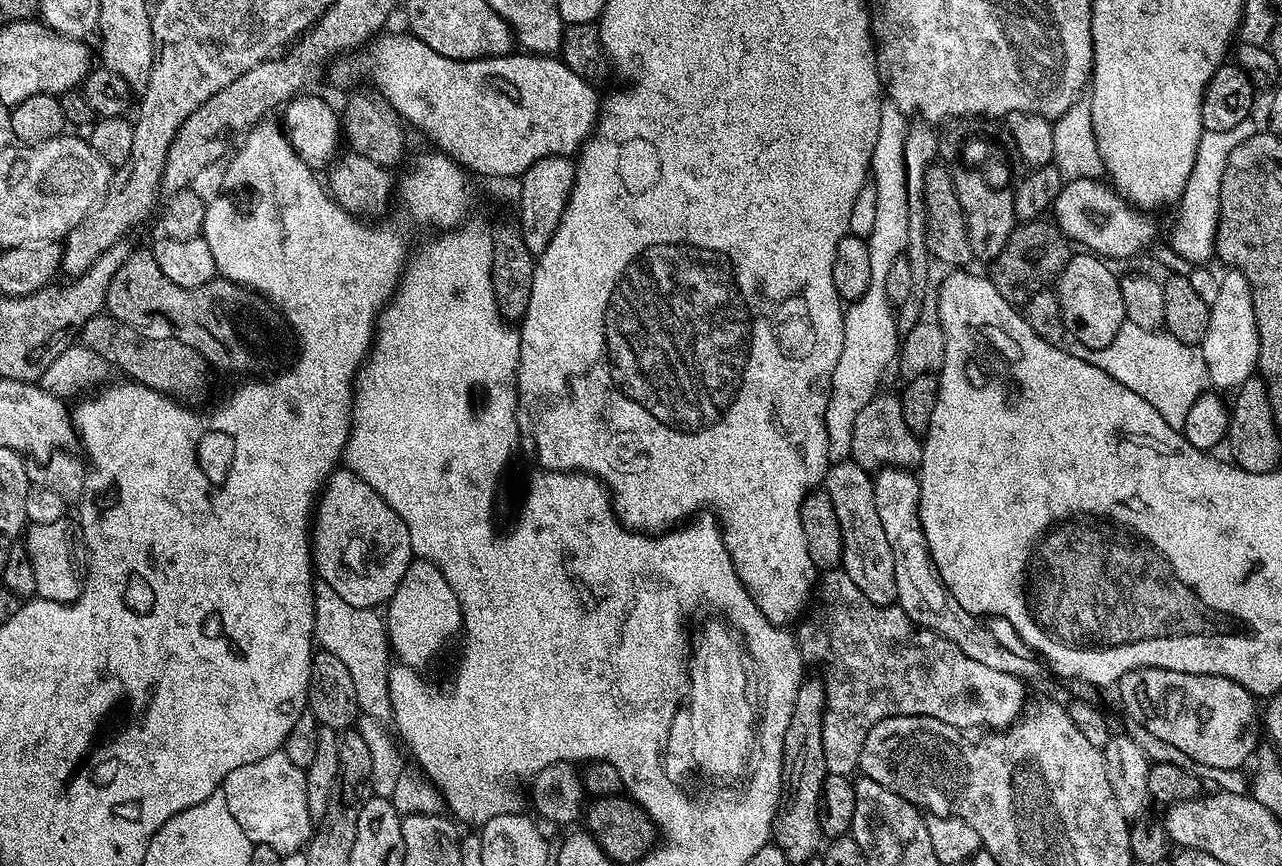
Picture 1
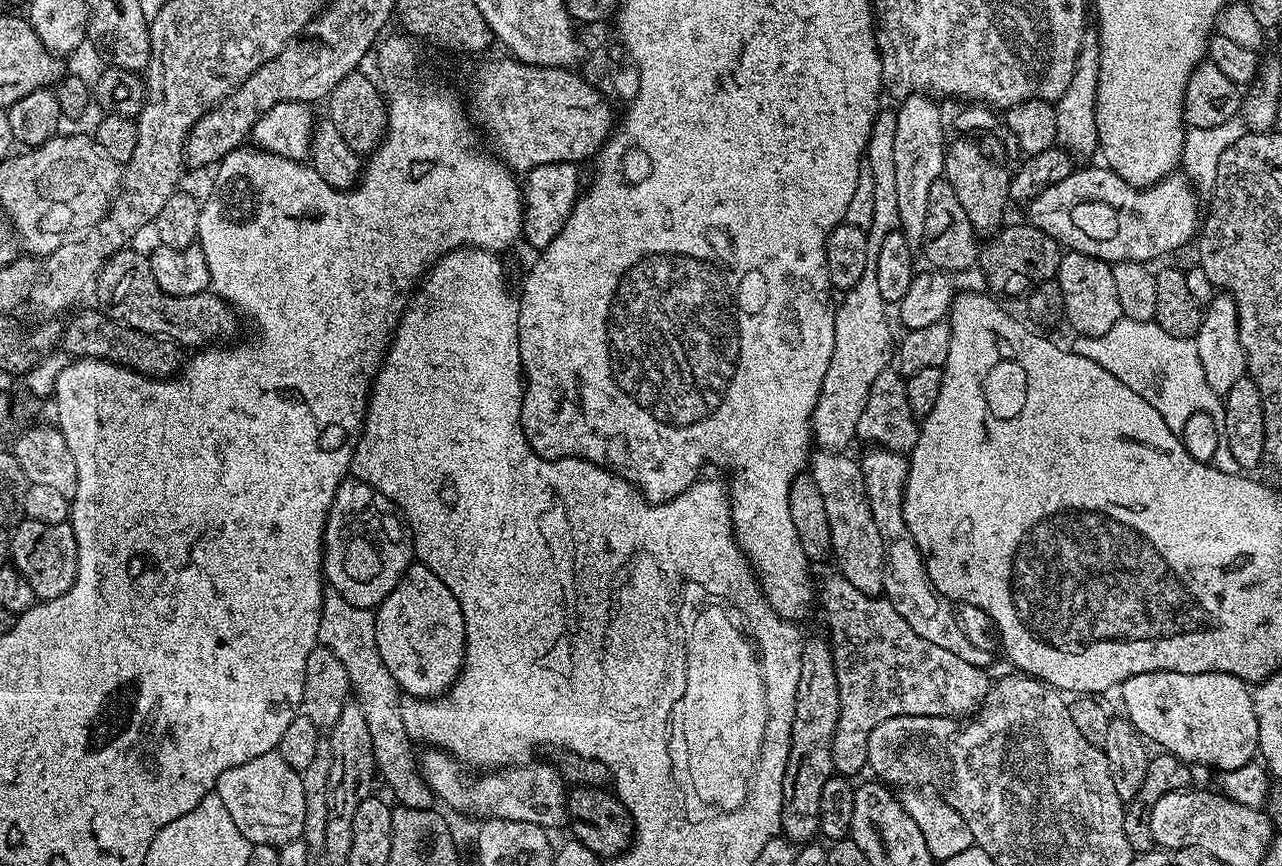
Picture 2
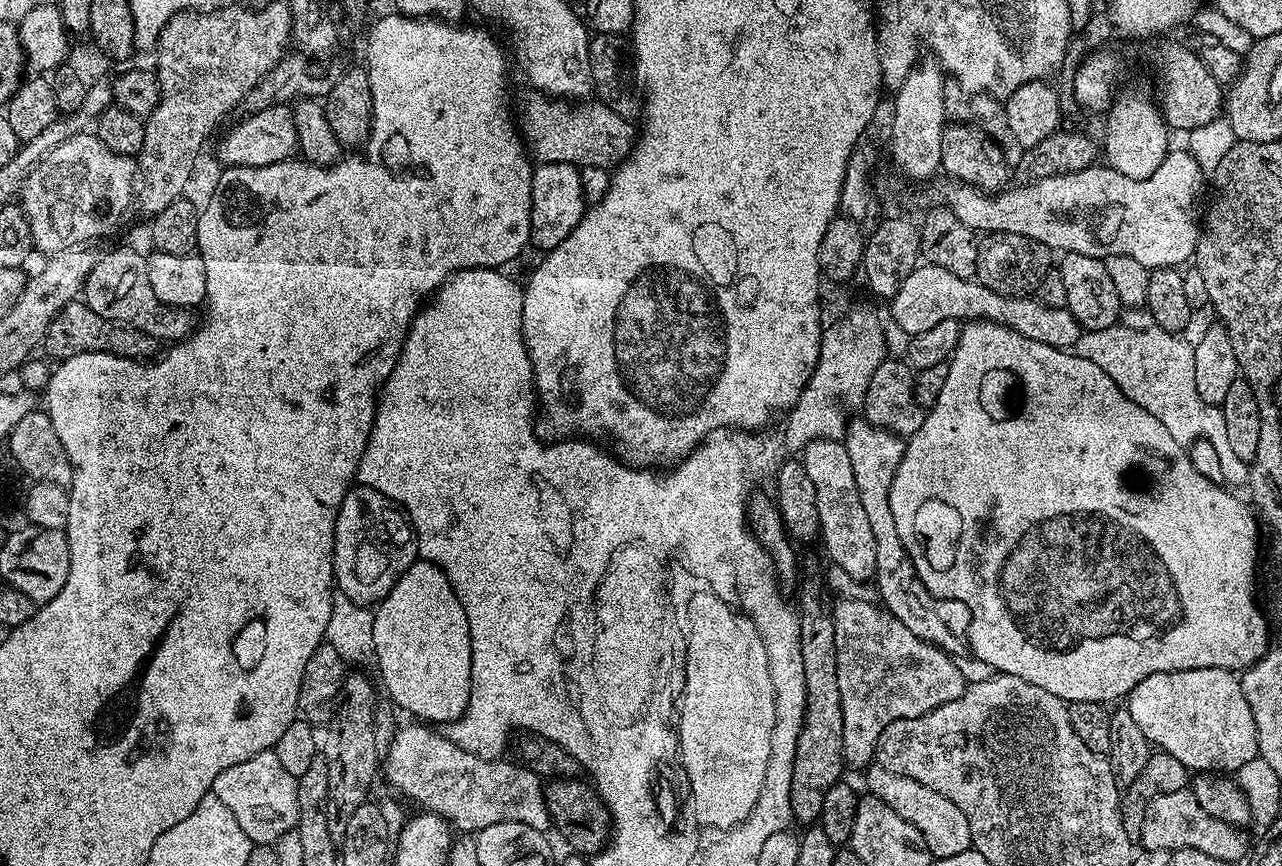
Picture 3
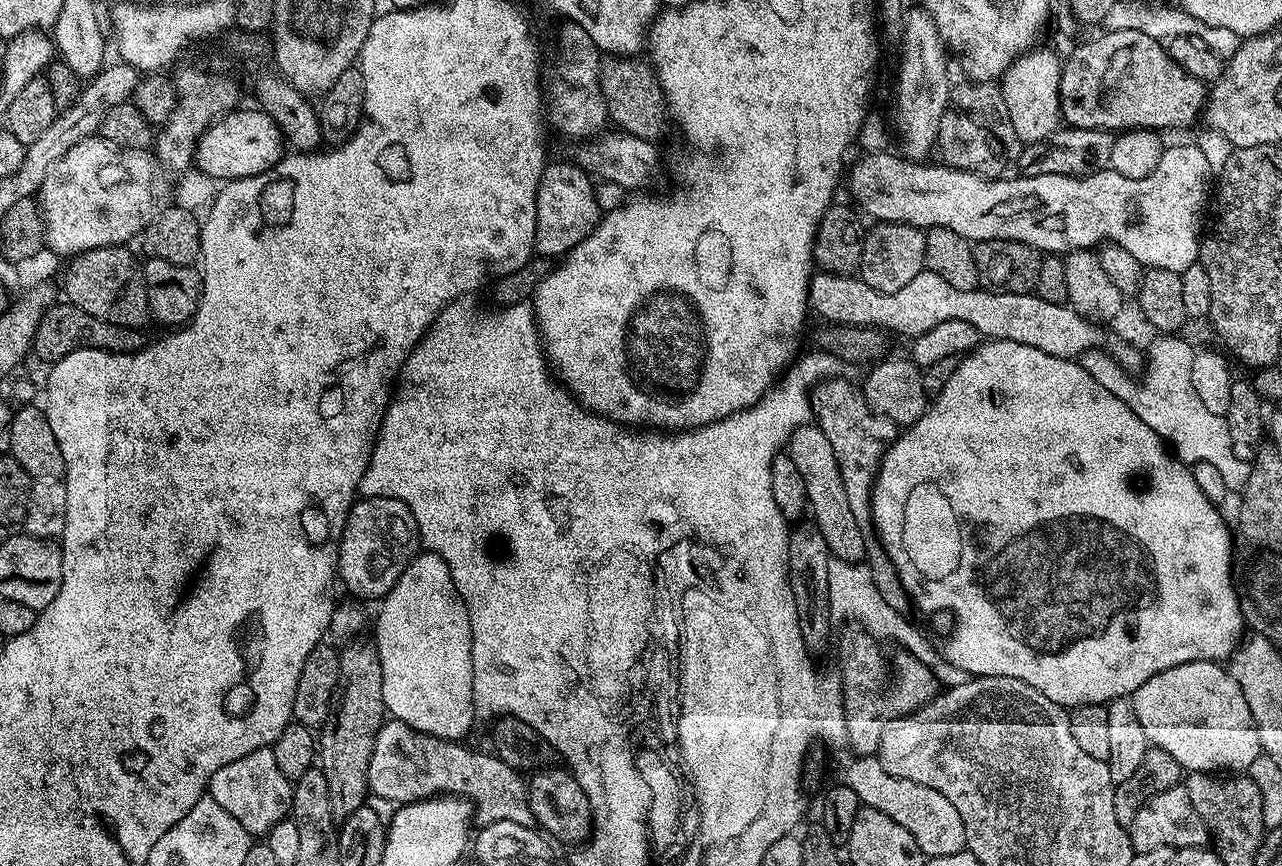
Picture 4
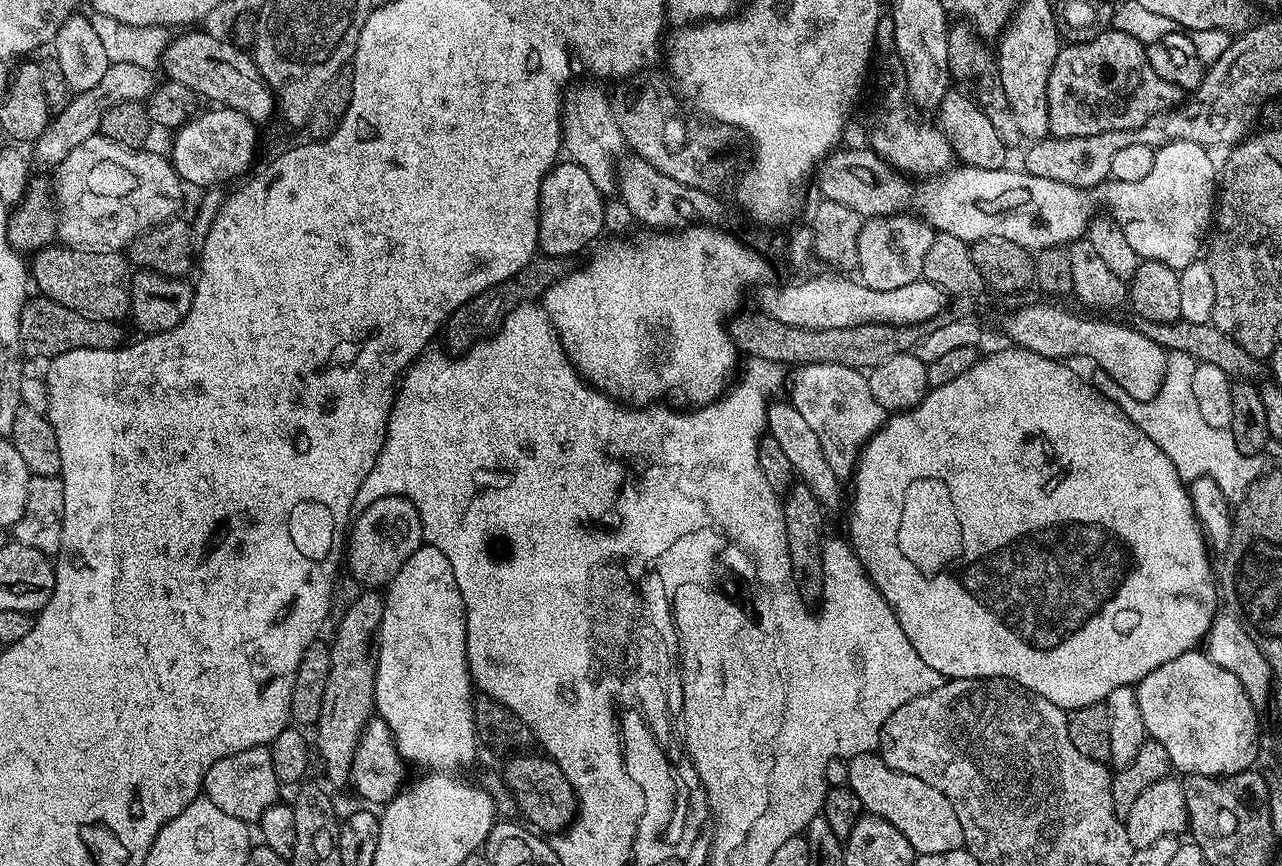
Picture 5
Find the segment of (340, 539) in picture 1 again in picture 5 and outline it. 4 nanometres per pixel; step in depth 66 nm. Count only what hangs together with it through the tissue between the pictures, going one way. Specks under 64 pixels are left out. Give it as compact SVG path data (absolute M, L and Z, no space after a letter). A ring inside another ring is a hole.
M401 496L378 498L370 506L359 509L346 540L346 568L364 586L387 586L420 549L424 538L418 510Z

